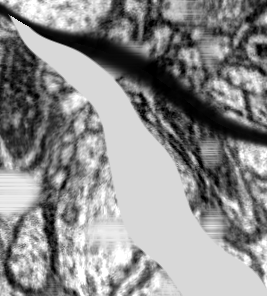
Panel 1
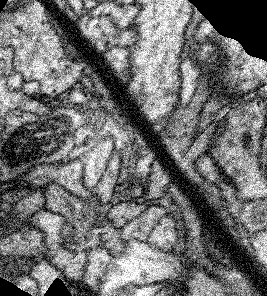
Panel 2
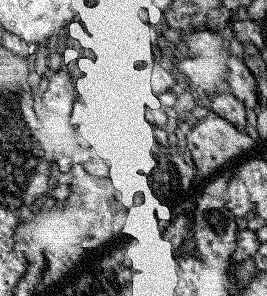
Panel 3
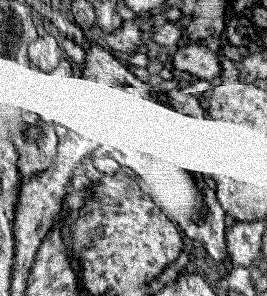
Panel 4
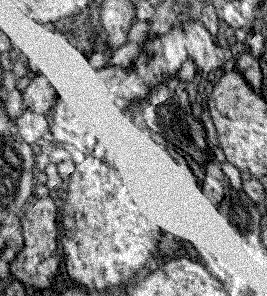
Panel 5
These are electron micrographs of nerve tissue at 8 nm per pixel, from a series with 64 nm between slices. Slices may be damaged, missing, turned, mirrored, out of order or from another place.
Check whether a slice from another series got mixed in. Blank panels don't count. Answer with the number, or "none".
2

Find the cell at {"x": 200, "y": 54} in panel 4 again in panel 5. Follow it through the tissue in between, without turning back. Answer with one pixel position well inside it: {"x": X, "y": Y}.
{"x": 248, "y": 64}

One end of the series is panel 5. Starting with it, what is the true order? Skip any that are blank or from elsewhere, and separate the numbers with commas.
5, 3, 1, 4

